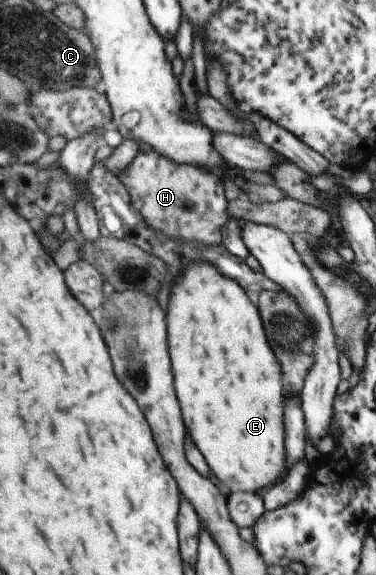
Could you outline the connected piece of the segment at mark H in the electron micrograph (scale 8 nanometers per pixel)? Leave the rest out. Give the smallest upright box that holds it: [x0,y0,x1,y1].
[117,150,228,246]

